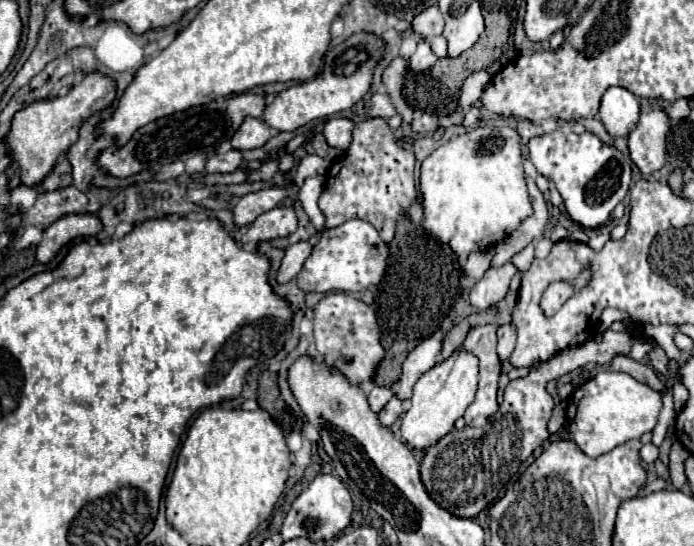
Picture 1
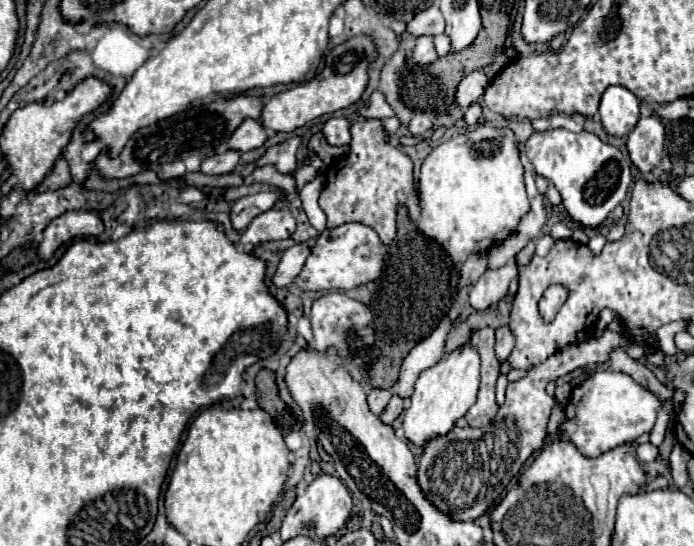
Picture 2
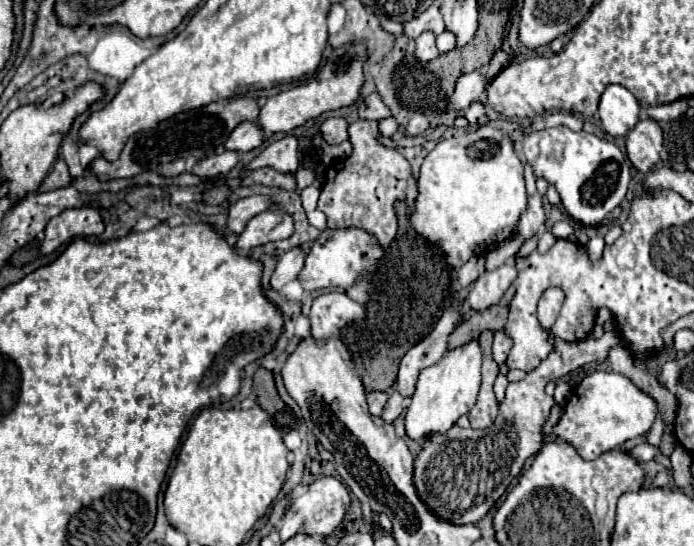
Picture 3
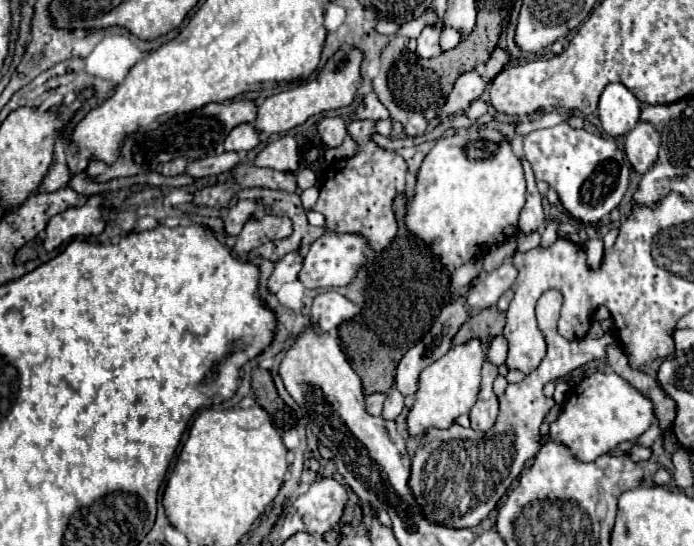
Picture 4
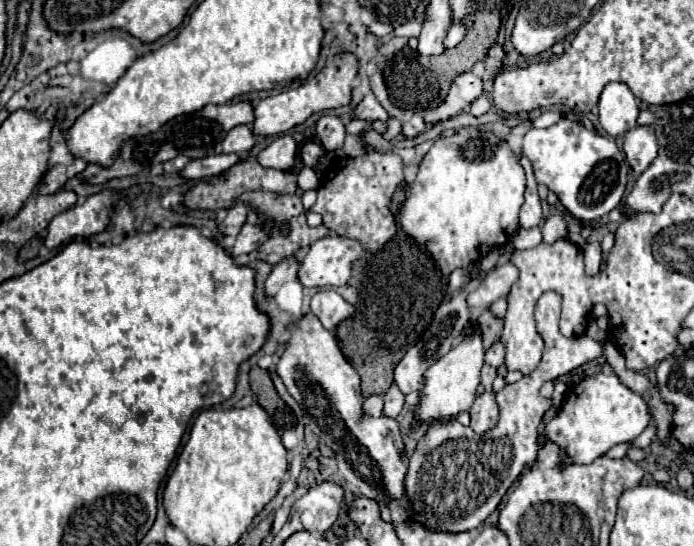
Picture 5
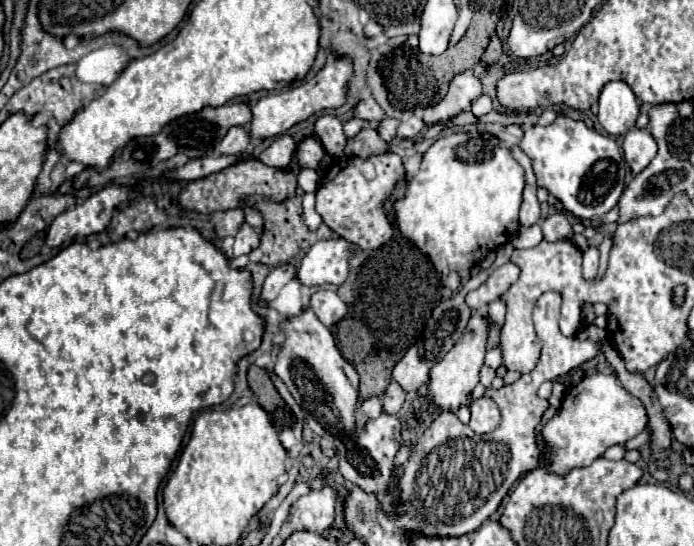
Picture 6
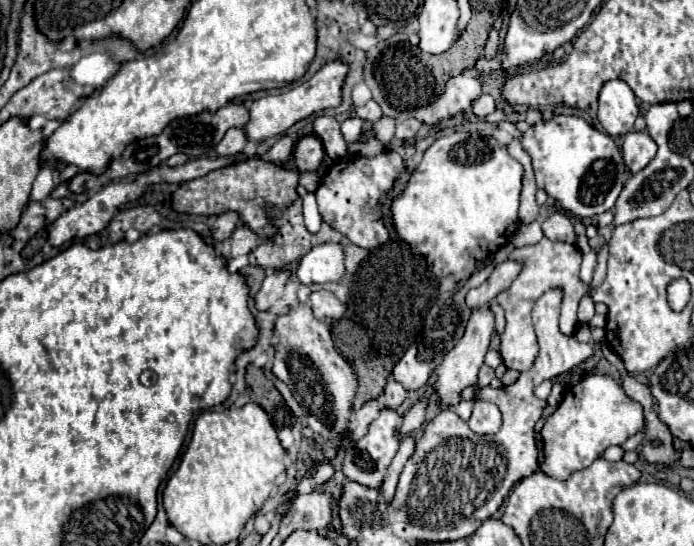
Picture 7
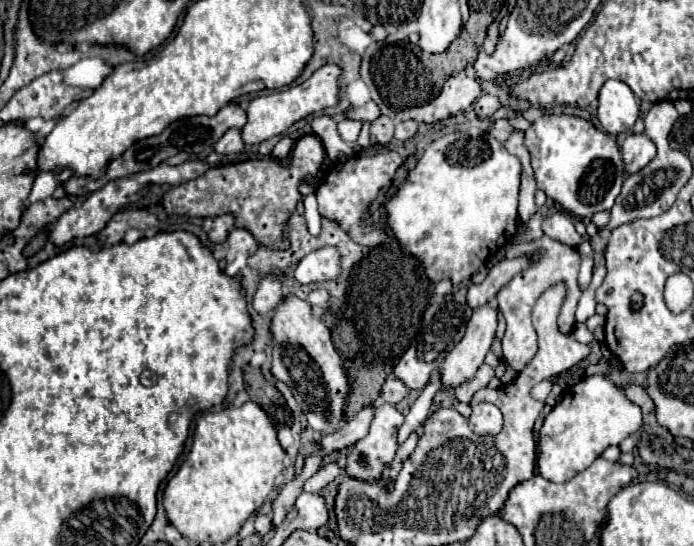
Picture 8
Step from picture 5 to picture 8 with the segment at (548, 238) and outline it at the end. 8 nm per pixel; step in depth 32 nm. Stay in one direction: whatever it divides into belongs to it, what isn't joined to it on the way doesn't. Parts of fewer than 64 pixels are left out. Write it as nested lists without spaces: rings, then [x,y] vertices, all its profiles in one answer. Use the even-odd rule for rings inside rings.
[[[556,212],[552,216],[548,216],[544,222],[542,222],[542,230],[546,236],[550,236],[552,240],[558,240],[562,244],[568,244],[572,248],[576,248],[582,240],[590,240],[588,236],[580,236],[576,230],[574,230],[574,224],[570,220],[568,214],[564,212]]]

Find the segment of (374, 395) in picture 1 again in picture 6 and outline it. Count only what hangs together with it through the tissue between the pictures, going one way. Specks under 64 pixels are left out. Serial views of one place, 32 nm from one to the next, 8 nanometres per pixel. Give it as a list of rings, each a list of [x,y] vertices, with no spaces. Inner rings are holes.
[[[372,396],[372,398],[368,398],[368,400],[362,402],[360,410],[356,412],[356,426],[362,424],[366,418],[376,418],[376,416],[382,414],[382,404],[380,404],[380,400],[382,400],[380,396]]]

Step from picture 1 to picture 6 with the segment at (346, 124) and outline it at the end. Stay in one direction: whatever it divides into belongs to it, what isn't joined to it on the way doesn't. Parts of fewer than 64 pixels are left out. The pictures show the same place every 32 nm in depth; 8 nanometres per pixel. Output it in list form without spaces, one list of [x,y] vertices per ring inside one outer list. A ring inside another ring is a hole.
[[[320,116],[314,124],[316,136],[320,138],[324,150],[330,156],[342,156],[344,144],[346,144],[346,136],[344,136],[344,128],[342,122],[336,116]]]

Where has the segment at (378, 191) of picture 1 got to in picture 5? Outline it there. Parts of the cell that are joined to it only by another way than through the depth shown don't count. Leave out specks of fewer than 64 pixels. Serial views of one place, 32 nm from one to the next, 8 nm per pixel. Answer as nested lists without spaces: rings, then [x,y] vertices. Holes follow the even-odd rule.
[[[354,118],[352,122],[348,122],[348,124],[346,124],[346,132],[348,132],[348,134],[352,134],[352,136],[360,136],[360,134],[368,132],[370,128],[372,128],[372,122],[358,120],[358,118]],[[366,148],[362,156],[346,160],[344,168],[336,170],[320,188],[314,212],[322,214],[324,226],[334,234],[354,238],[370,252],[378,252],[396,234],[396,220],[390,212],[394,192],[404,186],[404,162],[394,152],[378,152]]]

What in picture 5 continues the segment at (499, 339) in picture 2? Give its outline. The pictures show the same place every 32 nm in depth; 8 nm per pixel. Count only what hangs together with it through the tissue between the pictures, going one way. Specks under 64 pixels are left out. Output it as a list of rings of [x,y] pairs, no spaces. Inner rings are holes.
[[[498,340],[498,342],[494,342],[492,348],[488,350],[488,364],[494,366],[494,368],[498,368],[500,364],[504,364],[504,356],[506,356],[504,344]]]

